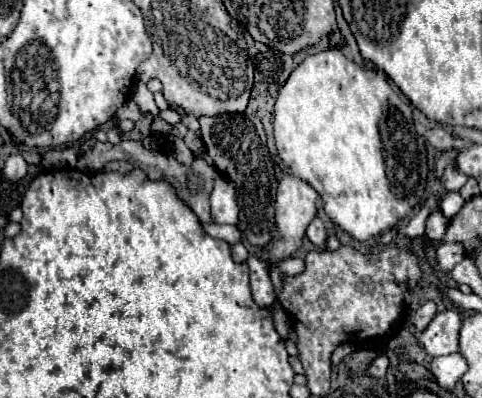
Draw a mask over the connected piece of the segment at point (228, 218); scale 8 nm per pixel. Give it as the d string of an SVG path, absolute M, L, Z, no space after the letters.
M217 176L211 192L211 220L215 224L237 224L239 206L235 202L235 190L229 180Z

